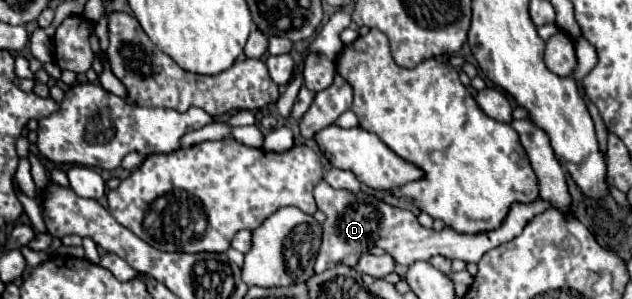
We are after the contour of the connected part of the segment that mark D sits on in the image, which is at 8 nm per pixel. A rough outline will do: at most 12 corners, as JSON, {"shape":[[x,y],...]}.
{"shape":[[314,188],[326,214],[314,272],[356,266],[372,246],[396,264],[478,262],[552,204],[514,202],[488,232],[420,226],[374,196]]}

